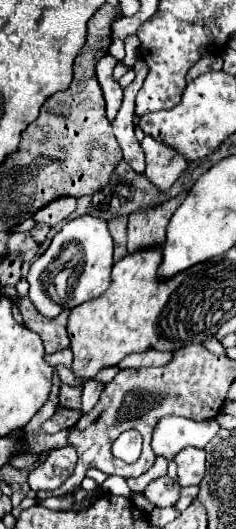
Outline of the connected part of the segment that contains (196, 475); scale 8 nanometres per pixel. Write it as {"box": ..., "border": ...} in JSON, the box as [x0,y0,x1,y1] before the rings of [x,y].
{"box":[177,448,205,486],"border":[[[185,448],[177,456],[177,474],[179,486],[199,484],[205,474],[205,450],[201,448]]]}

